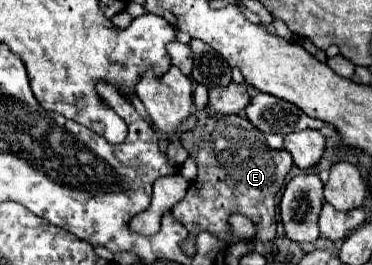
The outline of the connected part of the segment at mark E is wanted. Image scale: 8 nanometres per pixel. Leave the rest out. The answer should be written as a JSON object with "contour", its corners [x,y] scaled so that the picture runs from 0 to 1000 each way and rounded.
{"contour":[[[556,400],[530,423],[530,468],[492,513],[487,543],[524,604],[535,657],[508,694],[497,747],[465,777],[465,823],[487,838],[519,891],[551,868],[610,921],[632,921],[648,906],[626,891],[616,815],[653,808],[685,845],[680,906],[734,906],[739,732],[761,702],[766,664],[788,626],[782,581],[772,566],[723,558],[707,498],[696,498],[696,483],[685,483],[659,438],[567,438]]]}

